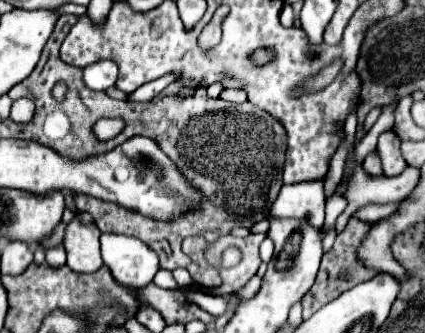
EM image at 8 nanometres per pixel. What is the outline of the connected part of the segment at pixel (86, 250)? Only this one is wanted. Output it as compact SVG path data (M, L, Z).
M78 215L66 225L64 233L64 249L68 253L68 267L78 273L94 273L102 267L100 257L100 229L92 225L84 225Z

